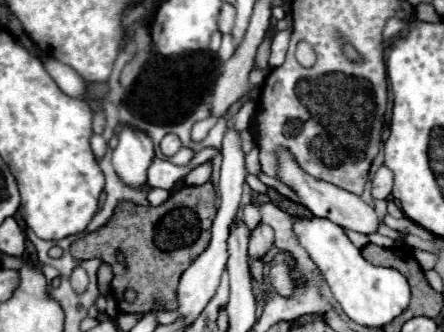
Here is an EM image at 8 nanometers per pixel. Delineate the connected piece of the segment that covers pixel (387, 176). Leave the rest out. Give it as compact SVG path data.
M380 167L372 179L372 197L374 199L388 199L392 193L392 171L388 167Z

